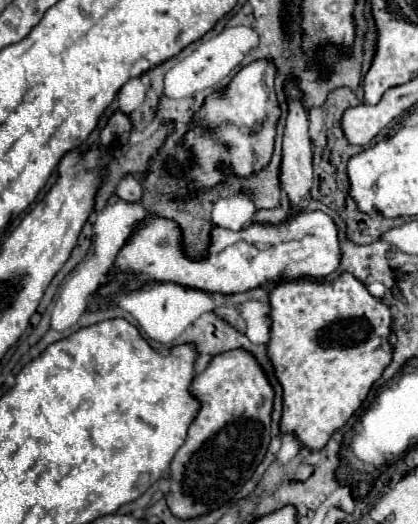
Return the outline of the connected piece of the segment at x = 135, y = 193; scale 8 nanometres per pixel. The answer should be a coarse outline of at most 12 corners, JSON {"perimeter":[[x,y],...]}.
{"perimeter":[[131,175],[121,179],[117,197],[137,203],[143,195],[141,185]]}

